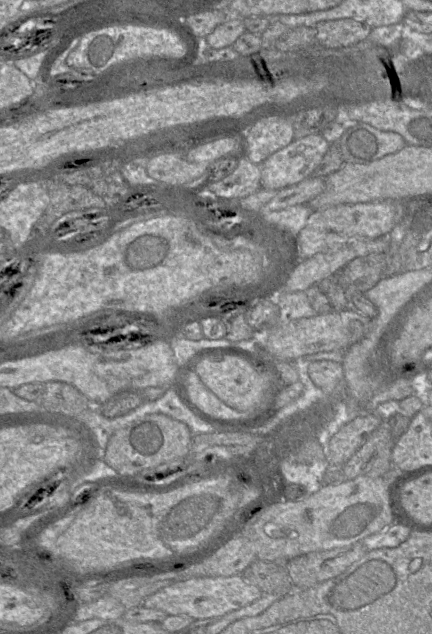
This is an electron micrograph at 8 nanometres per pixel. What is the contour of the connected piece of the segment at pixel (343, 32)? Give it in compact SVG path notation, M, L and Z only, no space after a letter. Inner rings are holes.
M350 18L321 21L315 27L317 41L329 49L352 46L366 39L372 30L369 24Z

